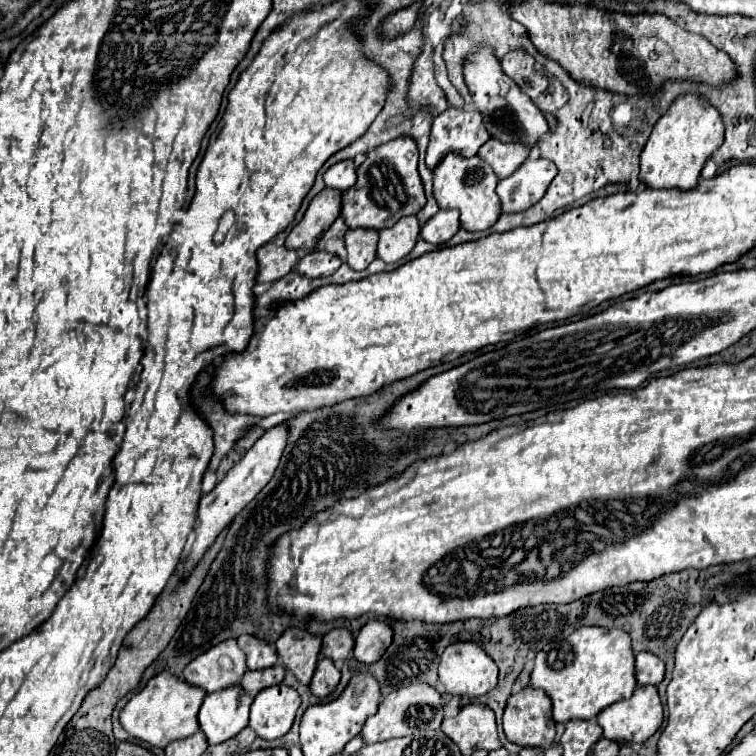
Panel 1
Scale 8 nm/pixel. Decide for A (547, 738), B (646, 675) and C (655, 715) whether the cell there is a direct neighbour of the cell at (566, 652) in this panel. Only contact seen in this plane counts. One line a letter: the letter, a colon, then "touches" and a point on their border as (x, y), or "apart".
A: touches (550, 700)
B: touches (634, 671)
C: touches (617, 702)

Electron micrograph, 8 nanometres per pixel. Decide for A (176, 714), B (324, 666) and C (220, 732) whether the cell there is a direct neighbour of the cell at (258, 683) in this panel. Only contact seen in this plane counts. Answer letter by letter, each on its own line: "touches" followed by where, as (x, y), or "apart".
A: apart
B: apart
C: touches (244, 691)

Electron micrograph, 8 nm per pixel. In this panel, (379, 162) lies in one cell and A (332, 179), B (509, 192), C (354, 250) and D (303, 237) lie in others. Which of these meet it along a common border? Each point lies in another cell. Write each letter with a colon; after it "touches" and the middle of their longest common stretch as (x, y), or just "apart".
A: touches (354, 183)
B: apart
C: touches (364, 228)
D: touches (341, 203)

